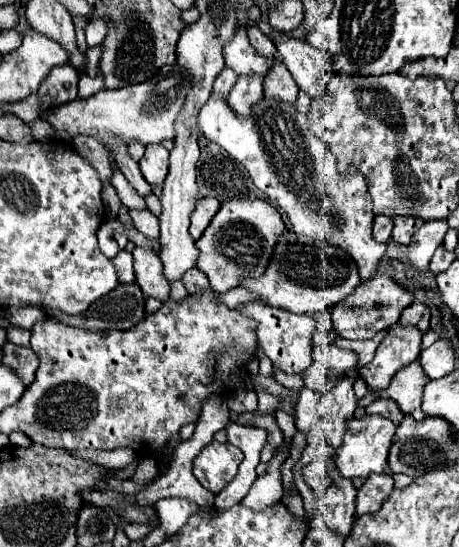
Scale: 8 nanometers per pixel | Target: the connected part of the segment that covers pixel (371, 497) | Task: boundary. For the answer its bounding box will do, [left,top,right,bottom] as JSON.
[357,474,393,516]

